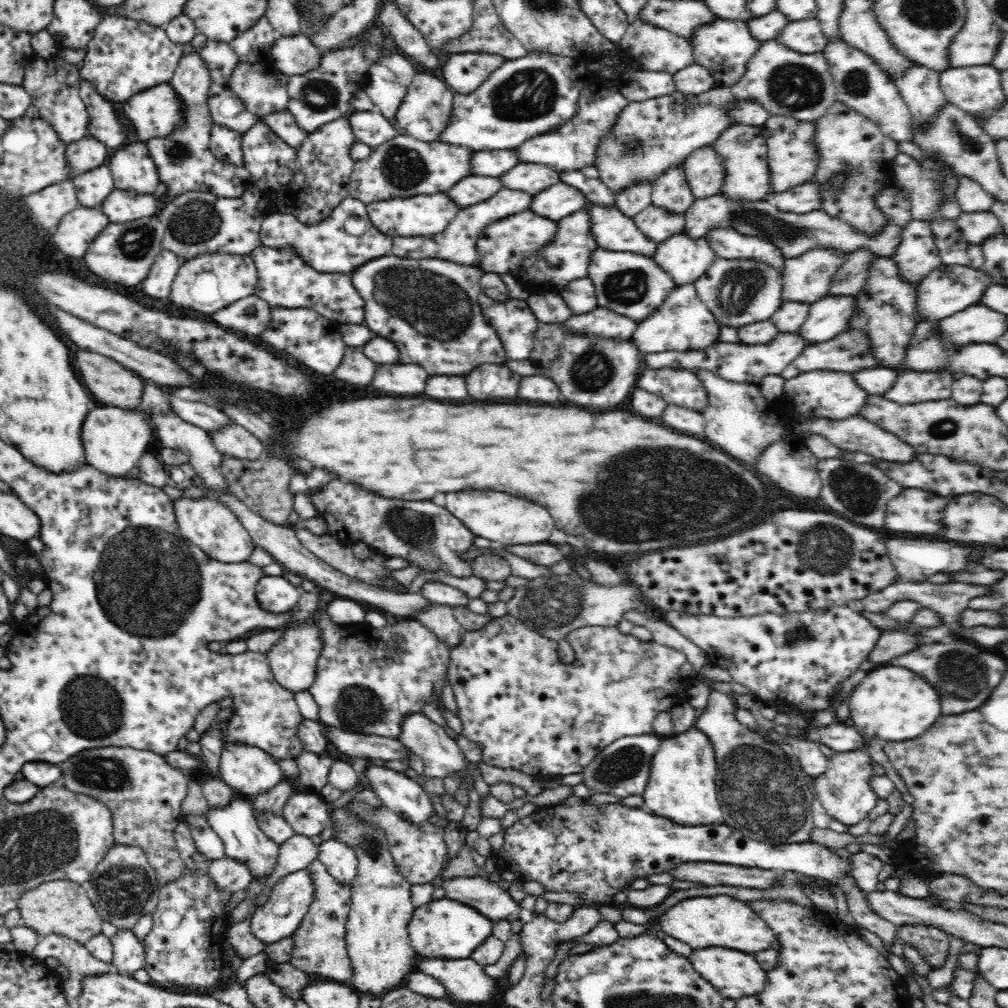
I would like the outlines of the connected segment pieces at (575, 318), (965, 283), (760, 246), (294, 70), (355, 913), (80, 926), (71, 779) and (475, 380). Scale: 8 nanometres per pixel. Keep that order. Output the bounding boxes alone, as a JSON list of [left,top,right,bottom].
[[563,307,638,341],[916,265,992,320],[704,227,786,275],[270,33,323,76],[331,804,416,998],[17,879,103,945],[59,746,190,886],[466,364,520,400]]

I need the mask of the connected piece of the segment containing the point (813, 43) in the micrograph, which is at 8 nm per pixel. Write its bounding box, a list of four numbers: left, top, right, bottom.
[776,18,828,54]

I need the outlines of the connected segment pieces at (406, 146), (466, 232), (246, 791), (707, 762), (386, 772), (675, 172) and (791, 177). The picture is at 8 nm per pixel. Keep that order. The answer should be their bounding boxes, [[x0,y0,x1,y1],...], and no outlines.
[[348,134,472,202],[391,188,532,266],[219,741,286,799],[641,725,725,825],[365,761,434,825],[651,164,695,215],[760,114,819,201]]

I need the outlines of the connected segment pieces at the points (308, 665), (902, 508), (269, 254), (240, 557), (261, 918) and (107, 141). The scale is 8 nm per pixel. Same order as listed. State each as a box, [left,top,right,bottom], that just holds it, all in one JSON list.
[[267,623,323,693],[886,488,948,534],[250,245,365,325],[173,497,255,563],[249,869,313,944],[79,79,128,151]]

